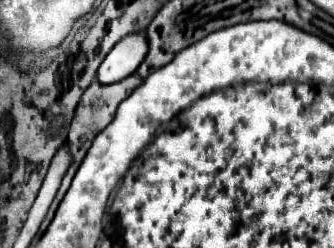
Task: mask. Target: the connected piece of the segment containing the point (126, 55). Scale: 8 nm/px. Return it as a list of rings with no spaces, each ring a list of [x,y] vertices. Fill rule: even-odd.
[[[131,34],[125,36],[103,60],[97,70],[99,84],[115,84],[127,76],[143,62],[147,54],[147,40],[145,34]]]

